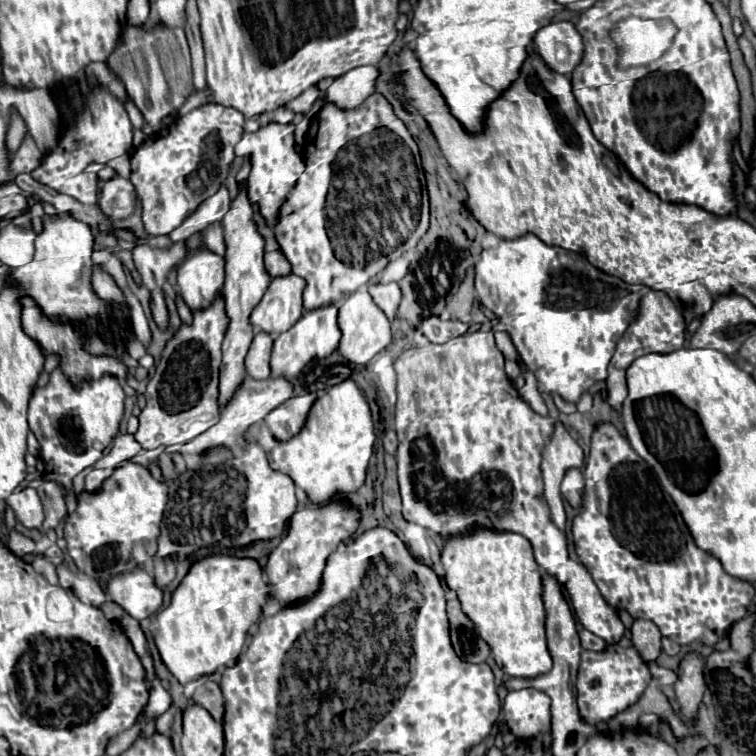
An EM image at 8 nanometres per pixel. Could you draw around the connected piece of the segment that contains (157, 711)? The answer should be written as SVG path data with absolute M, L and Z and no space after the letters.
M154 676L154 680L150 682L150 700L146 706L146 720L158 718L162 712L166 712L172 704L172 698L168 694L168 690L160 684L158 676Z

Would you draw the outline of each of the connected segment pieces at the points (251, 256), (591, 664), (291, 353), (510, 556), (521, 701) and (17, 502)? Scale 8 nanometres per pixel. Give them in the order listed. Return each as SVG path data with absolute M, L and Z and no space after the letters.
M240 190L232 208L224 216L224 238L226 238L226 282L222 288L222 294L226 298L226 312L230 318L230 326L226 330L224 342L222 342L222 366L220 366L220 394L218 394L218 406L220 410L226 408L238 386L246 378L244 370L244 356L250 348L250 342L254 338L250 314L258 306L260 298L264 296L270 276L264 270L262 258L264 258L264 238L256 232L256 224L252 222L252 208L250 200L246 196L246 190Z
M618 644L608 646L600 652L592 650L582 650L582 660L580 660L580 670L578 670L578 710L580 718L596 726L600 722L608 722L616 714L624 712L632 704L640 700L644 694L646 686L650 682L650 670L642 656L638 656L636 648L622 648Z
M326 306L326 308L318 308L312 312L304 312L302 318L284 334L280 334L274 340L274 348L272 348L272 358L270 358L270 376L284 376L284 378L294 378L302 372L302 368L316 358L326 358L330 356L336 348L338 348L338 340L340 340L340 330L338 330L338 308L336 306Z
M476 526L472 532L446 538L440 560L446 572L446 586L456 590L462 612L488 642L502 672L516 678L546 674L552 668L552 658L544 632L542 576L530 542L516 532Z
M536 688L510 690L504 698L504 724L516 738L530 740L550 729L550 698Z
M28 486L20 492L14 492L6 502L12 506L12 510L16 512L16 518L26 528L40 528L42 526L42 520L44 520L42 502L40 502L38 492L34 488Z

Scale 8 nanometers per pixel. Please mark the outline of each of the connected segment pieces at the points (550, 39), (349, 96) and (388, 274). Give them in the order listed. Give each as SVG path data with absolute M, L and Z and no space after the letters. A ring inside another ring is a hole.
M566 20L540 28L534 36L534 44L548 68L562 74L570 74L580 64L584 52L582 36L574 28L574 24ZM560 48L564 50L562 54L558 54Z
M358 66L330 84L326 90L326 100L342 110L352 110L360 106L370 94L374 94L376 78L376 66Z
M398 258L386 266L386 270L382 272L382 282L398 282L400 278L404 278L406 272L408 272L408 260Z

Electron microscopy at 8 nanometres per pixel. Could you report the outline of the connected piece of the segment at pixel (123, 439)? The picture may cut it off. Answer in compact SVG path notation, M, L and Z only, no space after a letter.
M118 434L112 442L112 450L110 454L106 454L104 458L100 458L96 462L98 468L116 468L120 462L126 462L130 458L134 458L138 452L142 450L142 446L134 440L132 434Z

